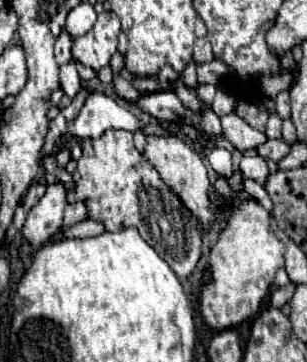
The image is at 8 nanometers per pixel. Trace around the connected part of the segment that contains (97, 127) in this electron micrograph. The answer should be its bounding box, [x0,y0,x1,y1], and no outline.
[68,90,170,138]

